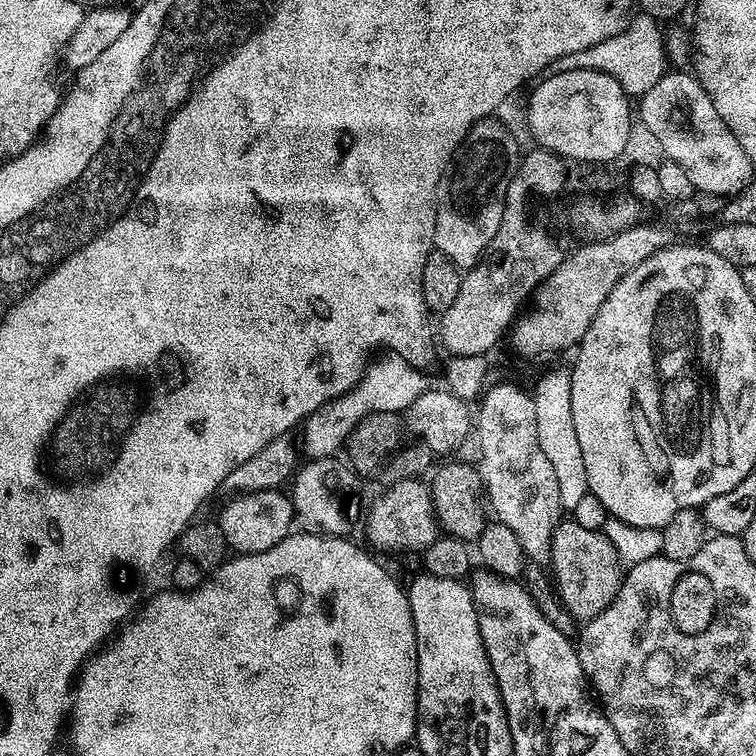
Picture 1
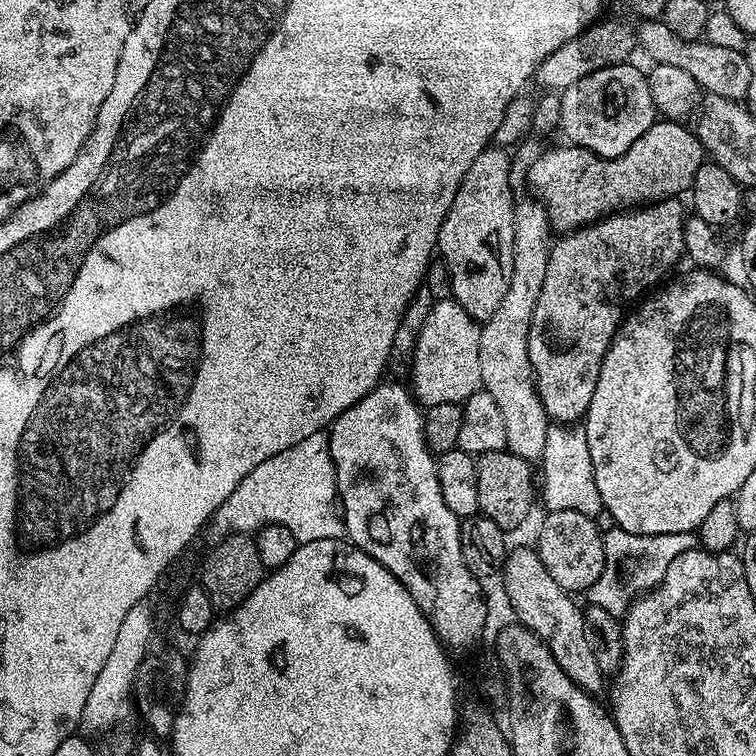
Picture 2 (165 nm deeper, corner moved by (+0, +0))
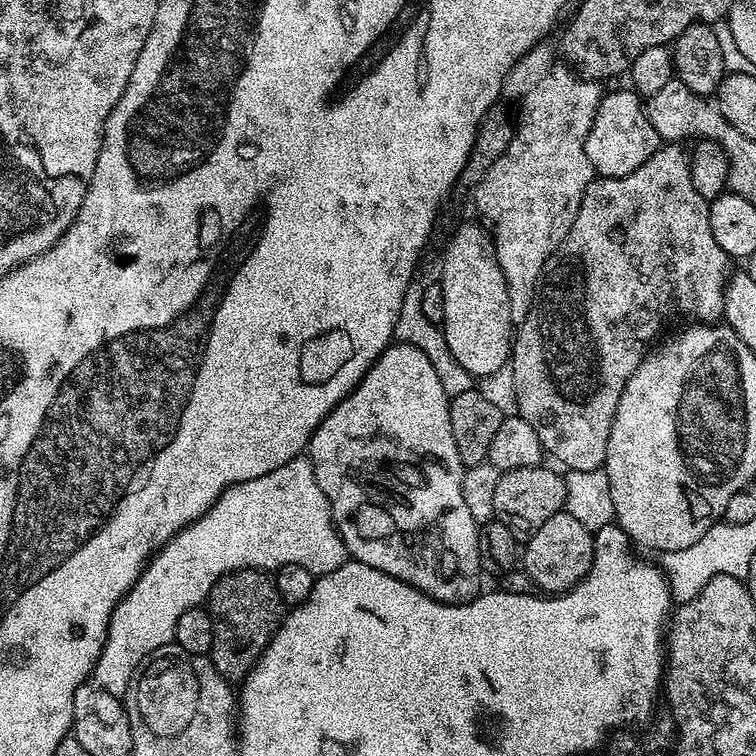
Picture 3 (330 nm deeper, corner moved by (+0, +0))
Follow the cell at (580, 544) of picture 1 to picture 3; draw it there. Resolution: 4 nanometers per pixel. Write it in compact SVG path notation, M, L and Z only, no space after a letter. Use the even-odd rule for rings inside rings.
M565 510L556 512L552 518L529 537L522 548L522 568L544 594L563 594L575 584L581 584L591 570L596 553L594 532L578 522Z

